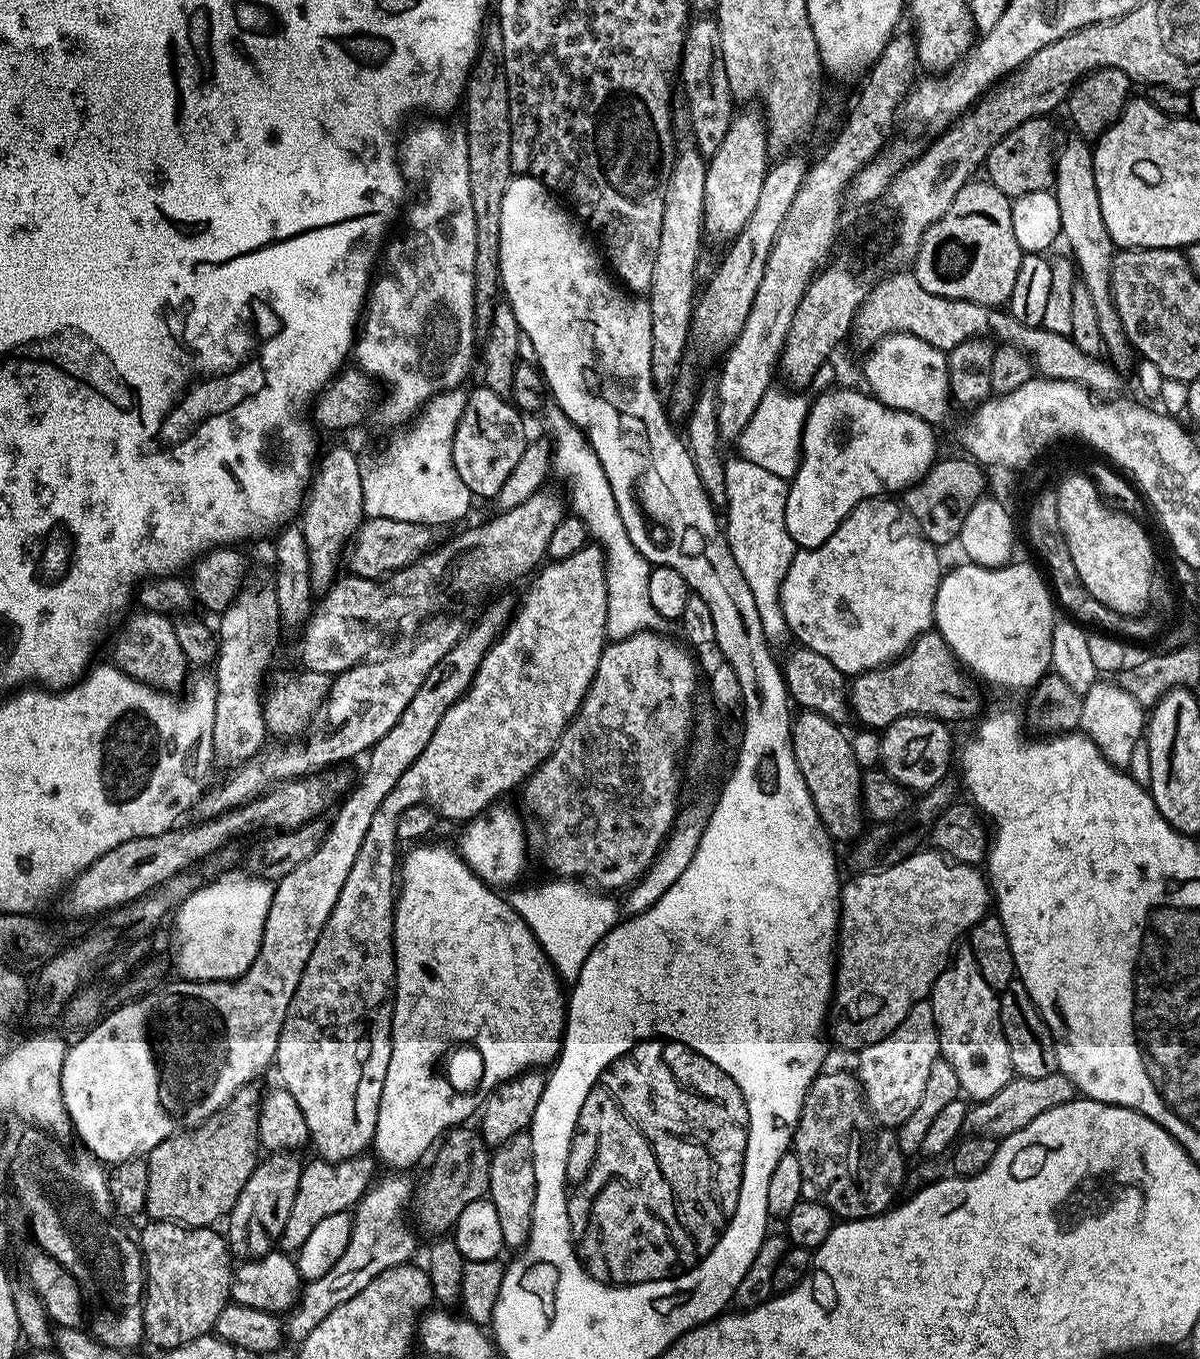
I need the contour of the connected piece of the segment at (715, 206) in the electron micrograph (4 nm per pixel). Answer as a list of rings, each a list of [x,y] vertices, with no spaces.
[[[737,111],[732,117],[730,130],[726,130],[726,138],[722,138],[722,146],[718,146],[718,150],[707,161],[703,231],[709,237],[712,235],[734,238],[740,233],[742,226],[746,226],[750,214],[754,214],[754,206],[758,203],[758,193],[762,190],[764,175],[768,173],[770,167],[770,159],[768,160],[770,137],[766,131],[766,120],[759,111],[757,112]]]

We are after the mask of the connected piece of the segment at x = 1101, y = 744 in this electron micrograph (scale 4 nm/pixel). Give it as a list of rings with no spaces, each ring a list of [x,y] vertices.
[[[1097,679],[1096,684],[1090,686],[1090,690],[1082,693],[1079,731],[1095,742],[1098,750],[1110,763],[1124,770],[1128,767],[1134,746],[1145,735],[1146,709],[1125,688],[1121,688],[1119,683],[1112,681],[1111,684],[1108,680],[1111,679]]]

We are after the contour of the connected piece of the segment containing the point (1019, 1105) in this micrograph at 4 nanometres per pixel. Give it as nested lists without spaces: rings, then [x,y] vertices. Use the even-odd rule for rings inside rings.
[[[1060,1071],[1046,1074],[1046,1078],[1026,1078],[1016,1076],[994,1098],[973,1103],[966,1114],[964,1132],[968,1136],[991,1136],[1003,1138],[1030,1126],[1038,1114],[1046,1114],[1046,1110],[1054,1110],[1054,1106],[1062,1106],[1066,1102],[1077,1099],[1078,1093],[1070,1078]]]

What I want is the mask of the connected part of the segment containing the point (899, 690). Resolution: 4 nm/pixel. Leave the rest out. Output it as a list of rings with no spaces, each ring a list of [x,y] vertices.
[[[935,630],[922,633],[919,640],[915,640],[895,662],[883,668],[873,668],[870,679],[872,685],[864,696],[864,708],[870,715],[876,716],[880,726],[887,726],[899,716],[931,714],[945,722],[953,722],[981,711],[977,685],[968,684],[969,677],[958,667],[956,657]]]

